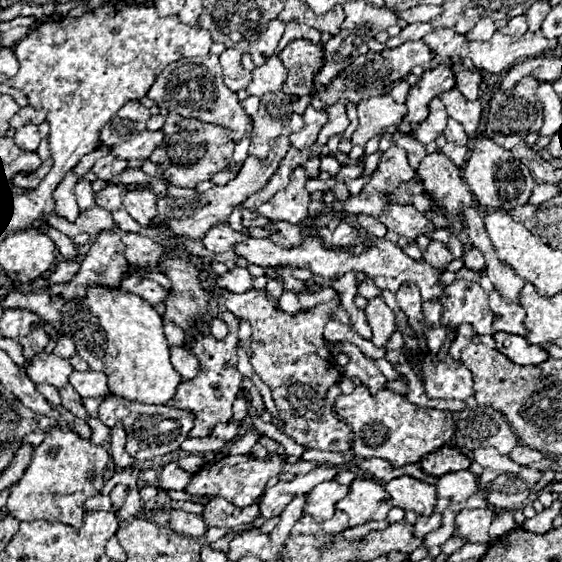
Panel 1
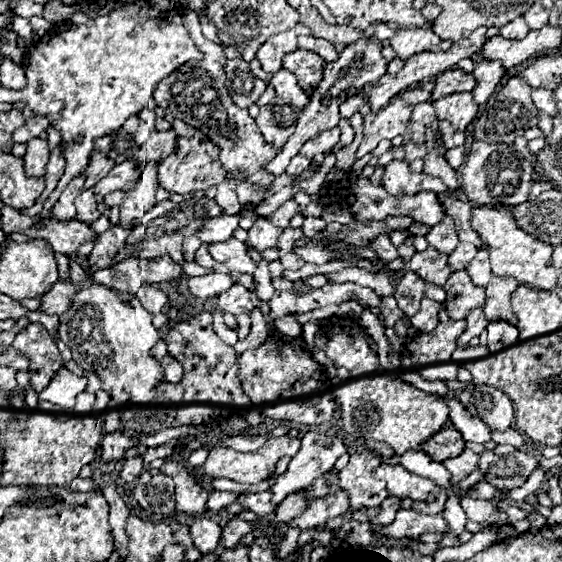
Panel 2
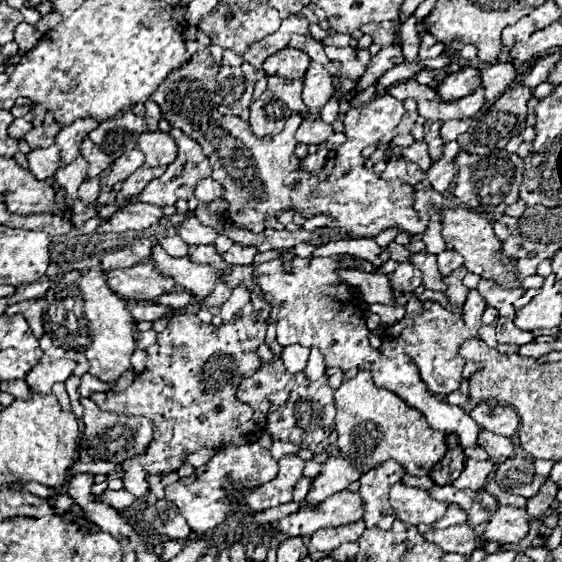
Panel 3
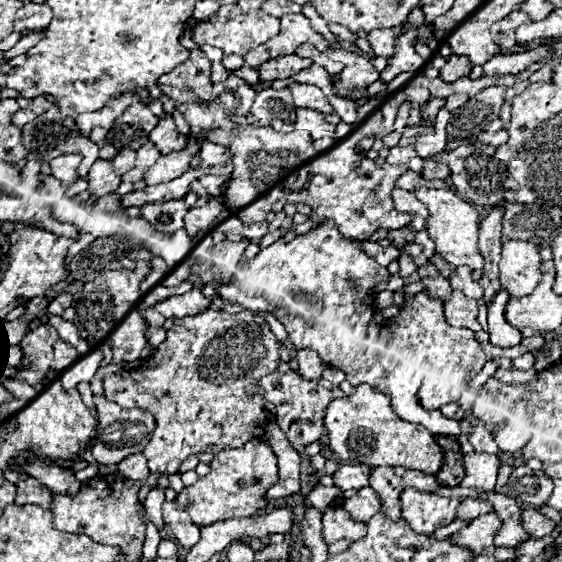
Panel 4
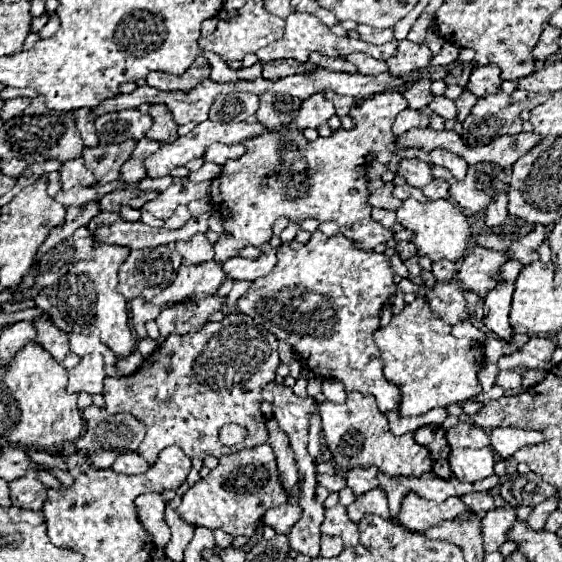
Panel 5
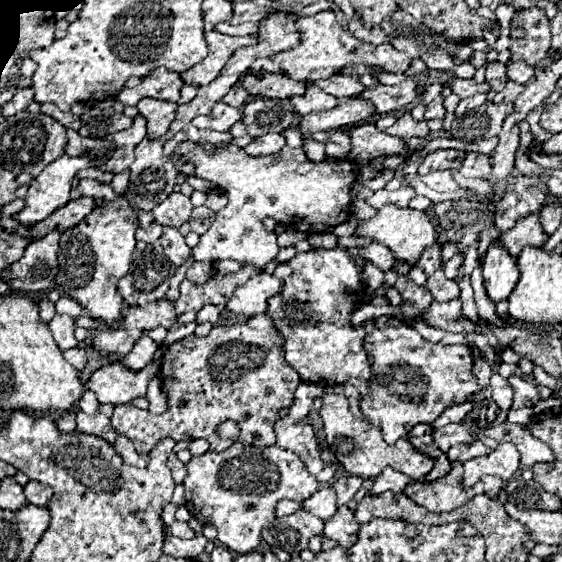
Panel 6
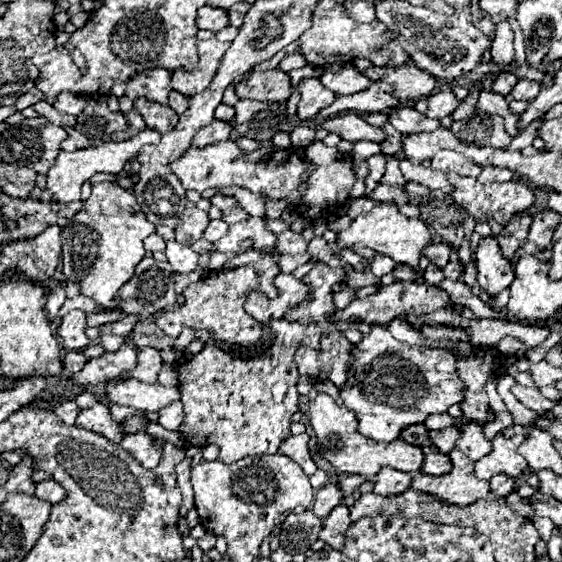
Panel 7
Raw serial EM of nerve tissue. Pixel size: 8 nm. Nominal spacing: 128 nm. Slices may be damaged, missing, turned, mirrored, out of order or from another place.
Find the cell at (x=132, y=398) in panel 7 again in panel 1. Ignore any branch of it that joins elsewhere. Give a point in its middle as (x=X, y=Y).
(x=46, y=368)

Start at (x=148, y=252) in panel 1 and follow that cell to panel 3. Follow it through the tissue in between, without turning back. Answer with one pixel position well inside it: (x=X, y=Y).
(x=143, y=282)

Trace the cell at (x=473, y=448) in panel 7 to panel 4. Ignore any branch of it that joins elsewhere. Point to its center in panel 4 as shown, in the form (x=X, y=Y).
(x=482, y=469)

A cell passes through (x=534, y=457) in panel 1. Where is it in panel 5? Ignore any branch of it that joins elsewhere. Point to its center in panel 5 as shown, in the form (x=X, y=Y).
(x=464, y=435)

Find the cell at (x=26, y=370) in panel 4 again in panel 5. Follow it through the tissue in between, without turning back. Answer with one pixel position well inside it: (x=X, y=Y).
(x=49, y=337)

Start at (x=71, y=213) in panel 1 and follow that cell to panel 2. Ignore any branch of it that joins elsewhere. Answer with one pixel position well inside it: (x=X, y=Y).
(x=64, y=211)

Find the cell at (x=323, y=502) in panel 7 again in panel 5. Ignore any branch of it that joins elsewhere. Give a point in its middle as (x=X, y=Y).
(x=281, y=519)

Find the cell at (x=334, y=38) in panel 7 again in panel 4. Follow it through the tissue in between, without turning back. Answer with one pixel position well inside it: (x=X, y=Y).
(x=296, y=28)

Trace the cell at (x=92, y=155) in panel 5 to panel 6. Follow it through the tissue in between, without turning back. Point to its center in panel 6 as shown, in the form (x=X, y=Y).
(x=120, y=147)

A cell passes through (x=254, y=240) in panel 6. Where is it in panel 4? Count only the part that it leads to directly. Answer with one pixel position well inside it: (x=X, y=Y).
(x=321, y=168)

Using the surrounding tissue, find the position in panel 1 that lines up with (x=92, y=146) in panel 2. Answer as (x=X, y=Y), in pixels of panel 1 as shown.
(x=89, y=132)

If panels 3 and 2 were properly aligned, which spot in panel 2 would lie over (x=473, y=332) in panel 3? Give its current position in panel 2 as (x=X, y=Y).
(x=467, y=347)

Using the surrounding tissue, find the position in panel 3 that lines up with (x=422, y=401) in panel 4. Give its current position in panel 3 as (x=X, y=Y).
(x=422, y=391)

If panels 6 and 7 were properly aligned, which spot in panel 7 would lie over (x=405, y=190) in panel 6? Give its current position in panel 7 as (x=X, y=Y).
(x=412, y=187)

